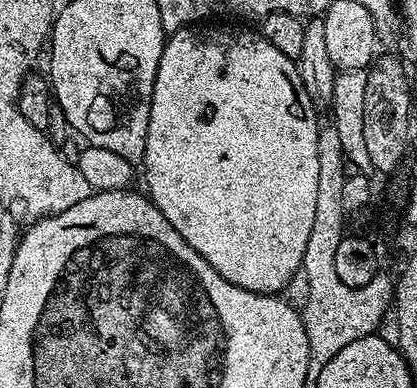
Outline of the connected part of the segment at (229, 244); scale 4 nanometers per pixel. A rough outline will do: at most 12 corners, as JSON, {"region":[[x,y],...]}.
{"region":[[259,32],[165,41],[146,194],[279,295],[318,197],[317,107]]}

